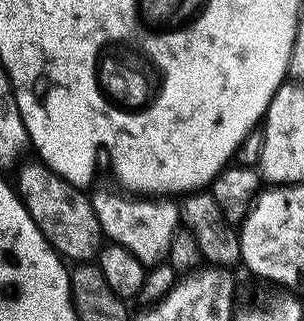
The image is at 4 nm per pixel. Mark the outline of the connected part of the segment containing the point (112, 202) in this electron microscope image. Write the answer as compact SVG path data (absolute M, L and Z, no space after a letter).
M101 188L97 193L92 193L91 199L96 218L99 220L101 227L101 235L106 241L119 244L131 250L131 254L135 254L135 258L139 258L139 262L146 266L152 266L166 259L171 250L171 242L173 236L179 231L181 224L181 210L178 201L173 198L146 198L141 194L124 194L120 196L117 192L108 192L107 189Z

